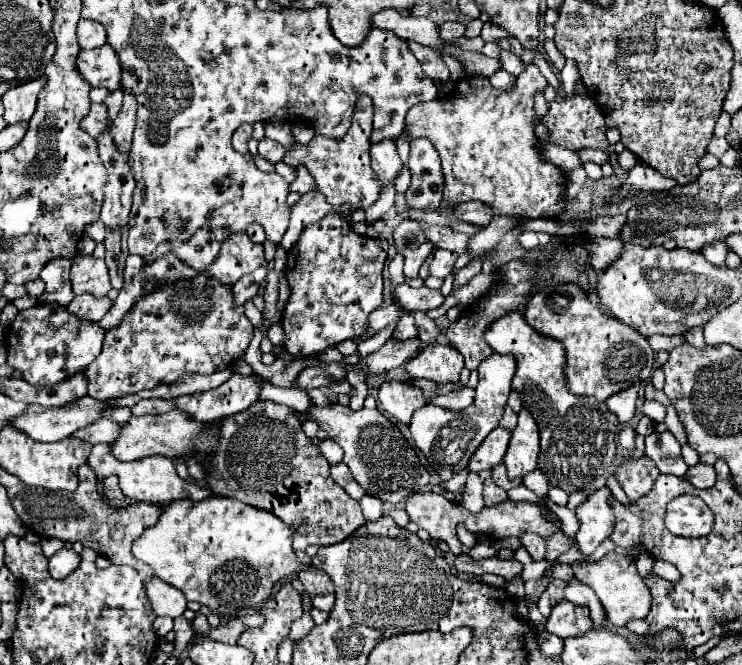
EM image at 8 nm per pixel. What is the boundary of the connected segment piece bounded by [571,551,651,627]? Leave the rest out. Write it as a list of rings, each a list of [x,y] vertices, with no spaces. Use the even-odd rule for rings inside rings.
[[[609,551],[599,561],[575,561],[571,567],[573,567],[575,577],[597,593],[599,601],[603,603],[607,611],[607,619],[615,627],[625,627],[627,621],[633,621],[633,619],[645,619],[645,615],[651,611],[649,589],[645,581],[641,579],[641,575],[637,573],[635,561],[631,557]]]

